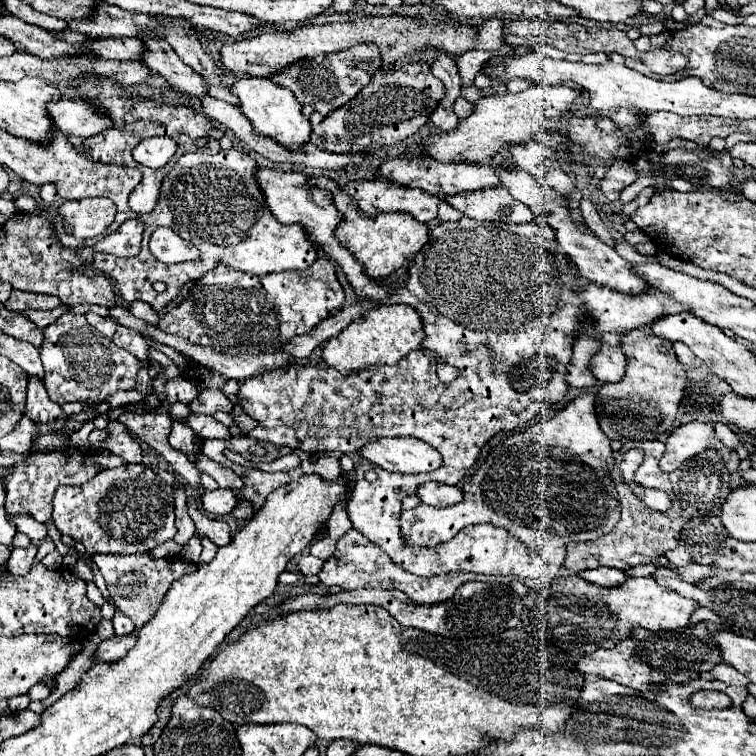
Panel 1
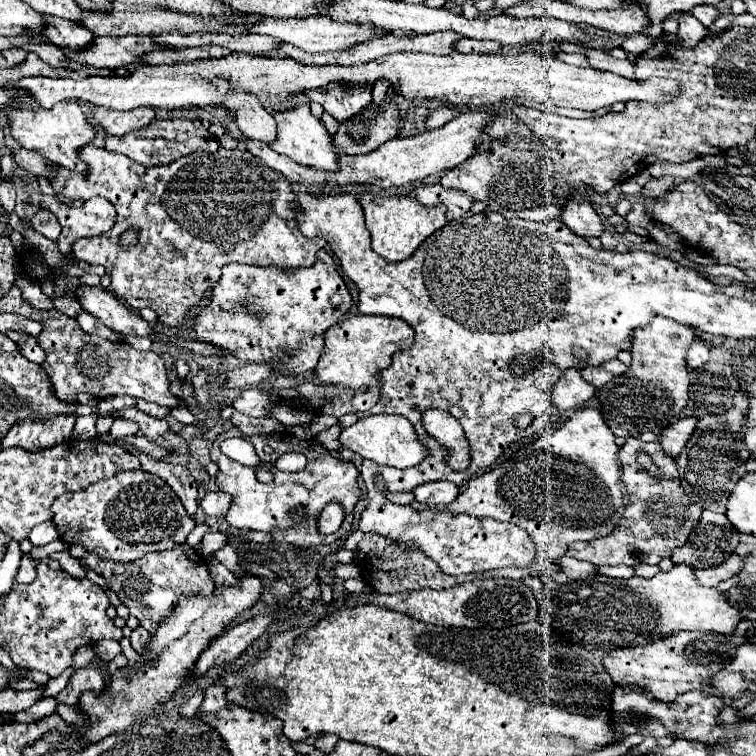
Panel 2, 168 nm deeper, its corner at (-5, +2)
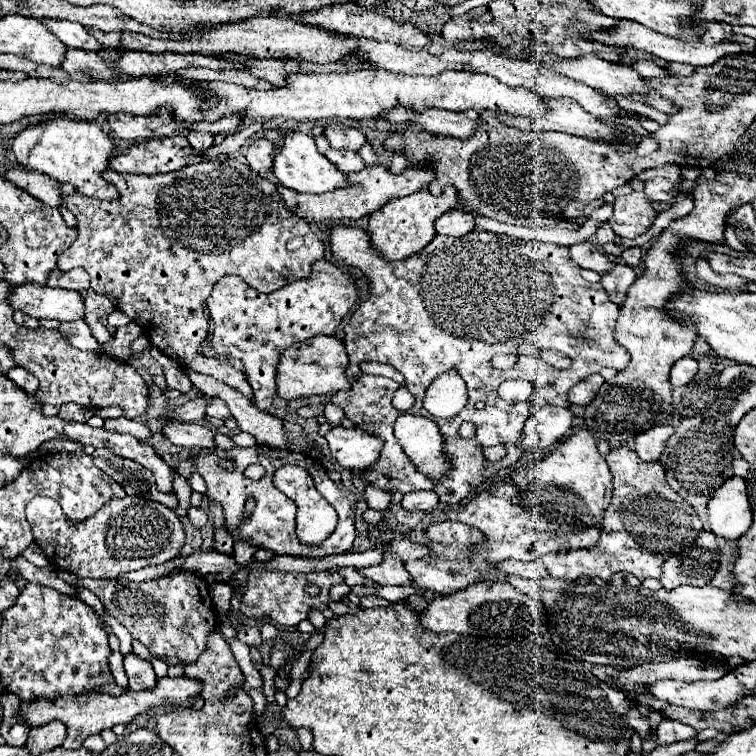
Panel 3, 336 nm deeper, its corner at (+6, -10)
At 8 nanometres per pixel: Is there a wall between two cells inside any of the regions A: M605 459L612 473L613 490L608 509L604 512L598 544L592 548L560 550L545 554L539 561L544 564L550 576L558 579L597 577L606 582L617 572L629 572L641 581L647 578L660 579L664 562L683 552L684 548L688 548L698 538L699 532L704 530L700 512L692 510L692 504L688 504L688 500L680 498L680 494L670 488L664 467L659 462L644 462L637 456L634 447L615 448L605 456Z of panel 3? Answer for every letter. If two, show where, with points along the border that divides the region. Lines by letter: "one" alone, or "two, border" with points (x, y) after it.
A: one

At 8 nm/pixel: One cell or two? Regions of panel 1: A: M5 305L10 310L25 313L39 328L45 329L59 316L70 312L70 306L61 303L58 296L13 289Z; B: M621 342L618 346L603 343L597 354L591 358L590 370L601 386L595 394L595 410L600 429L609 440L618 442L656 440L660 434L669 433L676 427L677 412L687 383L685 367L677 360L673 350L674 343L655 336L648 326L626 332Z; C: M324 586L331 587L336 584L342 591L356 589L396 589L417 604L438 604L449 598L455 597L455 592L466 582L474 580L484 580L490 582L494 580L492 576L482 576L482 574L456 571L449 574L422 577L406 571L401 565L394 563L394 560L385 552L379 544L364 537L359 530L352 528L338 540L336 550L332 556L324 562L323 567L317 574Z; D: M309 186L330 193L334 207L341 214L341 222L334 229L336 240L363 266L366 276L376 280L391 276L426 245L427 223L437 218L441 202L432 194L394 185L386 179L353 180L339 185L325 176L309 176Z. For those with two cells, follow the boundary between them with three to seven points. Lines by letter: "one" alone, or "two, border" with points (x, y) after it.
A: two, border (60, 302), (52, 308), (29, 309), (24, 312)
B: two, border (622, 345), (626, 360), (624, 374), (615, 382), (603, 382), (600, 384)
C: one
D: two, border (341, 185), (340, 188), (369, 215), (404, 212), (426, 223)

